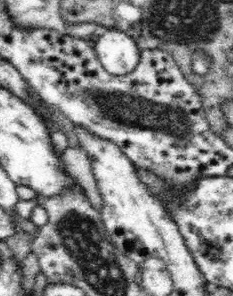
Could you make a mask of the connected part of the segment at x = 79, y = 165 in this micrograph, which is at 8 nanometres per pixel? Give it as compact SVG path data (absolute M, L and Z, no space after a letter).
M81 145L66 147L62 152L65 169L74 177L85 196L90 201L90 206L97 212L103 208L103 195L97 187L97 180L94 176L92 160L88 152Z

